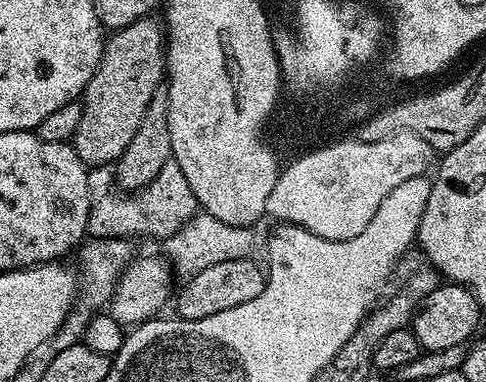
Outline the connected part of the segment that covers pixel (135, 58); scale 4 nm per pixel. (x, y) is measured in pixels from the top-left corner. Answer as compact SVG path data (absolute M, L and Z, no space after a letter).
M142 18L125 28L116 29L106 39L105 51L101 53L101 64L95 70L89 85L85 87L83 99L80 101L79 126L71 141L86 166L112 165L121 157L123 150L127 150L127 145L131 143L131 138L135 138L135 130L139 130L139 122L143 122L143 114L147 114L147 106L155 90L162 87L167 76L167 36L162 25L158 21L157 24L153 18Z

